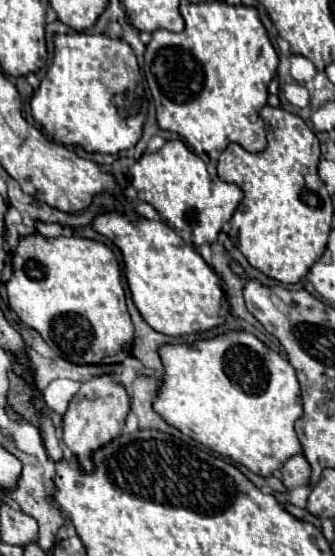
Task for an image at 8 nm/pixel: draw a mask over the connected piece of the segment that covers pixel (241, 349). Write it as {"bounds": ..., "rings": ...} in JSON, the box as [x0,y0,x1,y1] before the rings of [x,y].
{"bounds":[154,331,304,477],"rings":[[[230,331],[226,335],[196,341],[194,345],[164,345],[160,349],[160,359],[164,363],[164,379],[154,399],[154,409],[168,425],[262,477],[270,477],[274,471],[282,469],[286,459],[302,453],[302,445],[294,431],[294,423],[304,411],[296,371],[254,335]]]}

